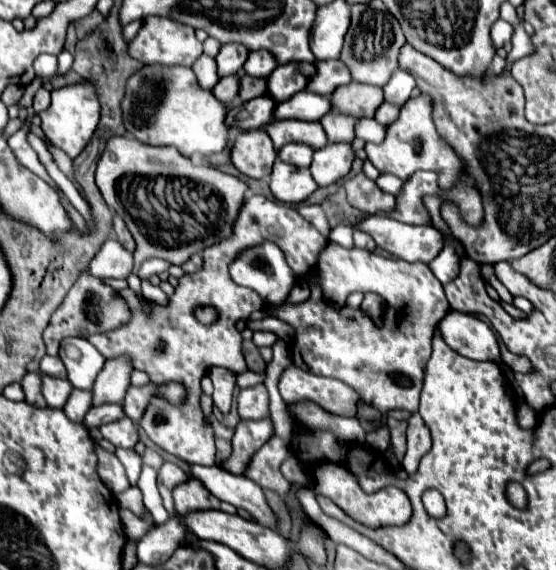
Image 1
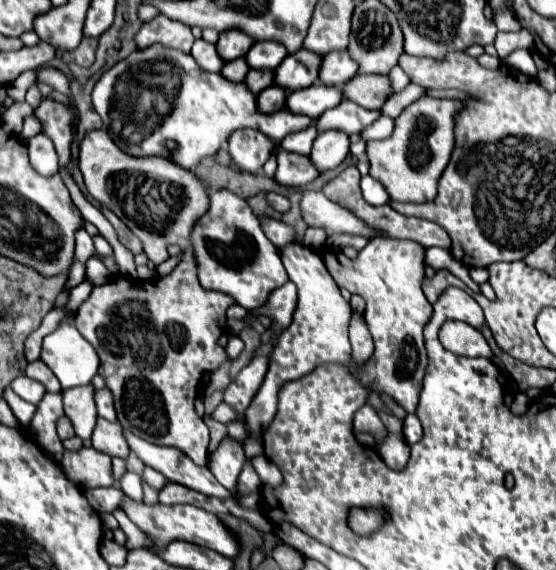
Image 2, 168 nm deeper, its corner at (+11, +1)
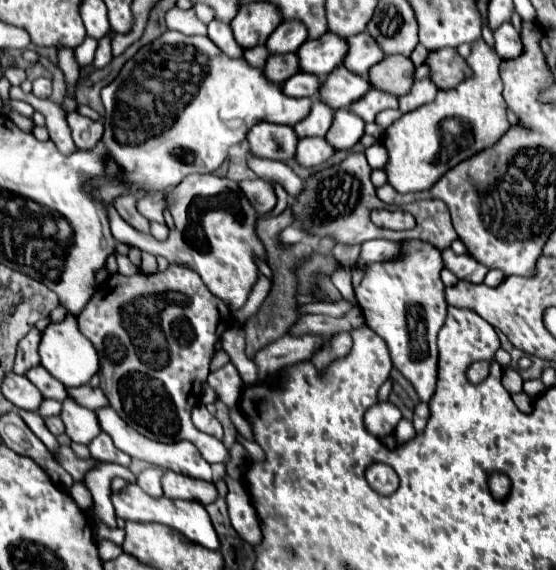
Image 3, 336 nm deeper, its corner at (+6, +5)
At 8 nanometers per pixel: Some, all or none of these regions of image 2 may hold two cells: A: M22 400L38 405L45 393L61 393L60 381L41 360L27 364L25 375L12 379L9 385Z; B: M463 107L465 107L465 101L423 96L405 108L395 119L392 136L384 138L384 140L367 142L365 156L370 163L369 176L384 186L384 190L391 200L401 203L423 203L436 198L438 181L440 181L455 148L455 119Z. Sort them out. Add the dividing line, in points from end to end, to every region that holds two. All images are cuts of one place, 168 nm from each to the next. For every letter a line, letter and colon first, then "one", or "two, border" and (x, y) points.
A: two, border (25, 375), (38, 381), (43, 386), (45, 392)
B: one

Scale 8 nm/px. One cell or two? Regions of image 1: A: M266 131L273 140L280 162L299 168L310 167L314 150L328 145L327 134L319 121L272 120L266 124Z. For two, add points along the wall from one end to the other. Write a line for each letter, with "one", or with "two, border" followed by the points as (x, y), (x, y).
A: two, border (314, 149), (303, 143), (289, 142), (277, 151)

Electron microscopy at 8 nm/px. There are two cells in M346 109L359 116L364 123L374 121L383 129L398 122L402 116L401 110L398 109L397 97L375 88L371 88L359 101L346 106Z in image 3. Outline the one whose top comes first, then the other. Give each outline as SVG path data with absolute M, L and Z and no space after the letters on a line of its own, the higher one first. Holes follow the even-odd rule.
M371 88L359 101L352 102L346 109L356 114L364 123L372 123L376 114L388 109L398 109L398 99L392 94Z
M388 109L376 114L374 122L383 129L389 128L394 122L398 122L402 112L399 109Z

